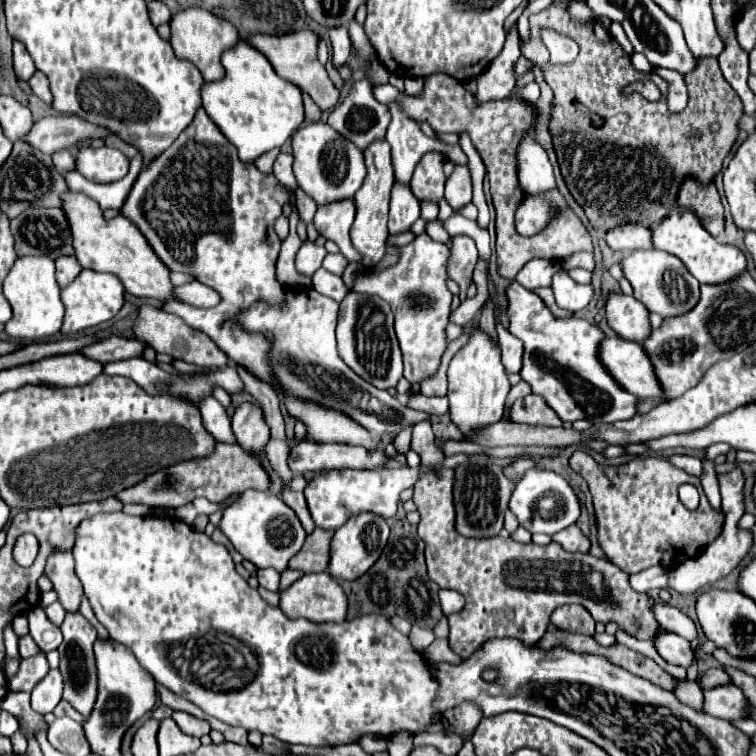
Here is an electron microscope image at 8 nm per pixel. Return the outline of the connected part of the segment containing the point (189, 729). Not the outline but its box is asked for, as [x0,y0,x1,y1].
[172,711,210,737]

